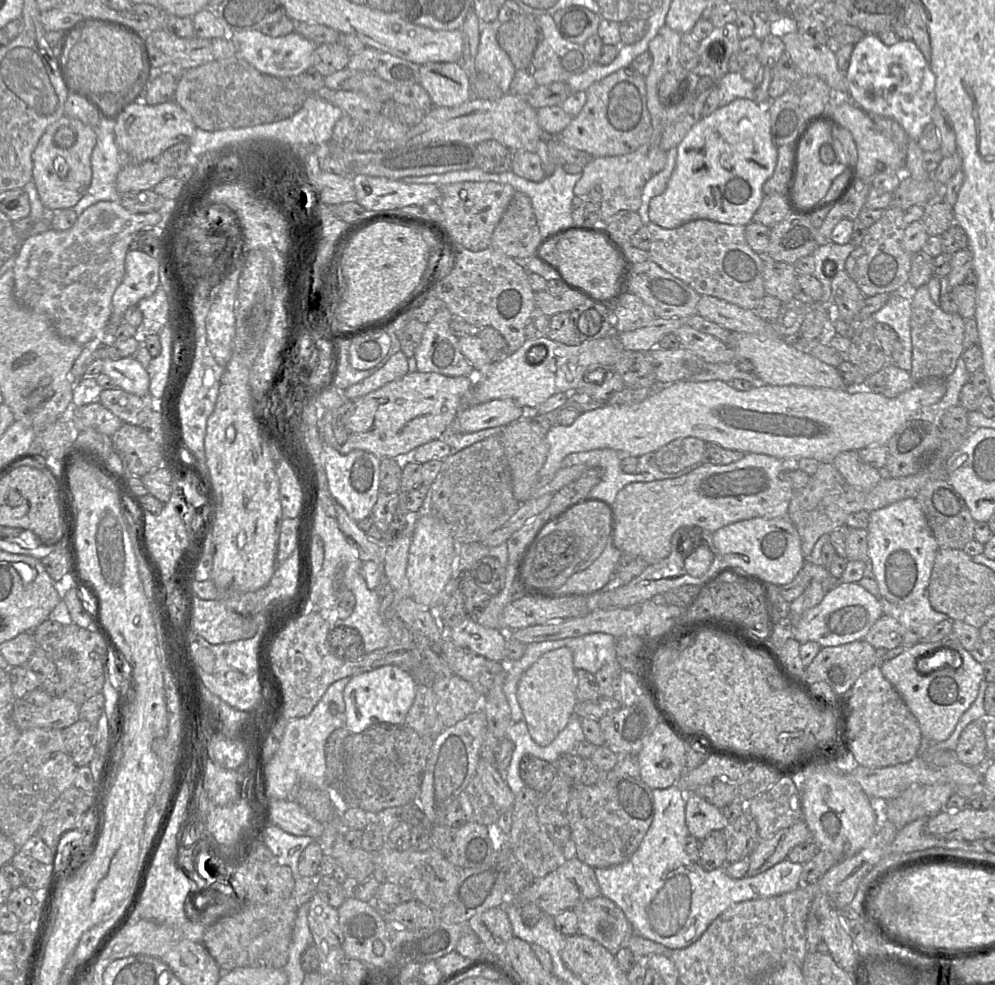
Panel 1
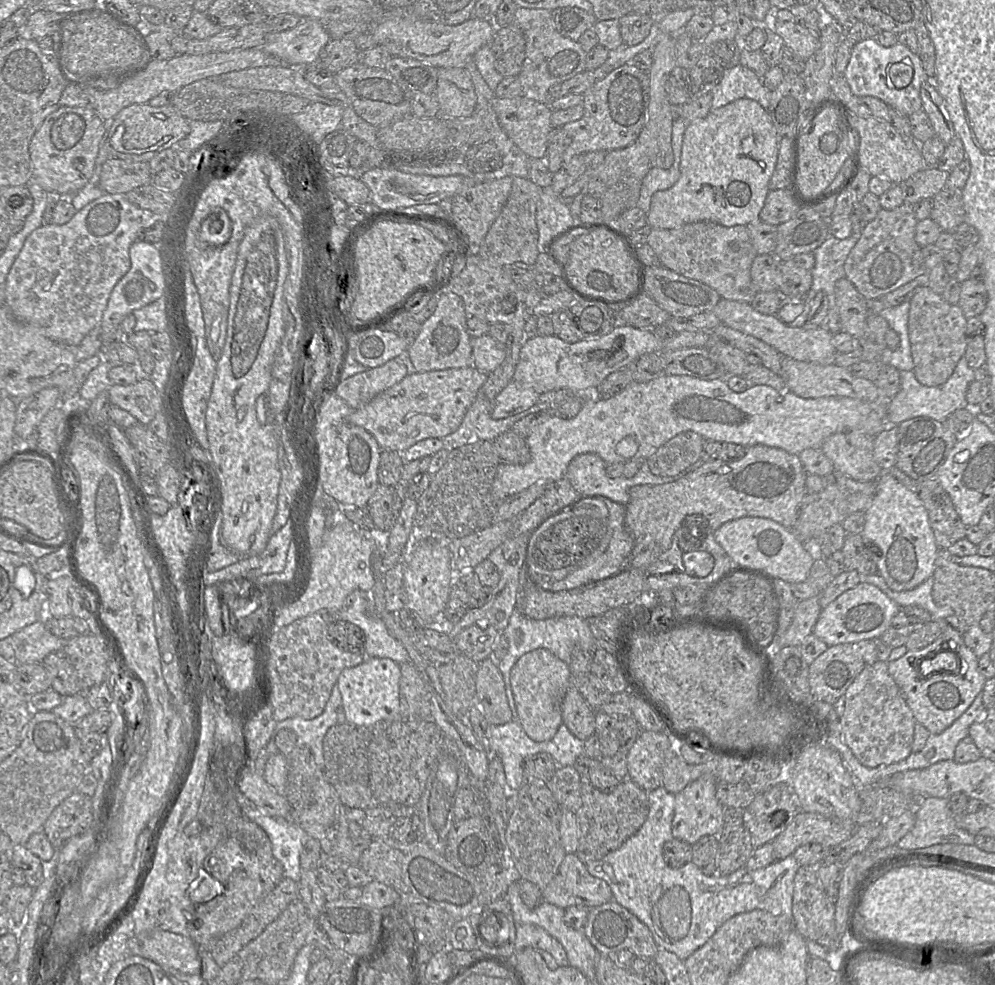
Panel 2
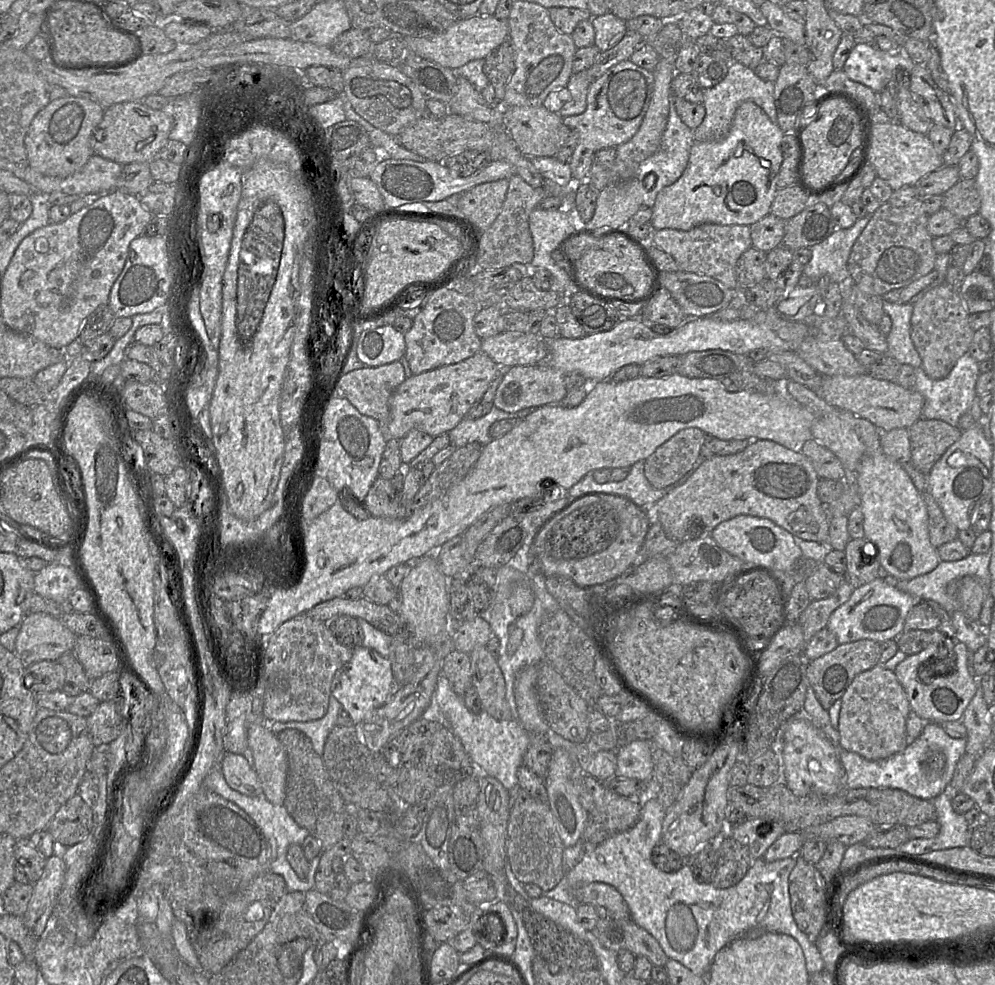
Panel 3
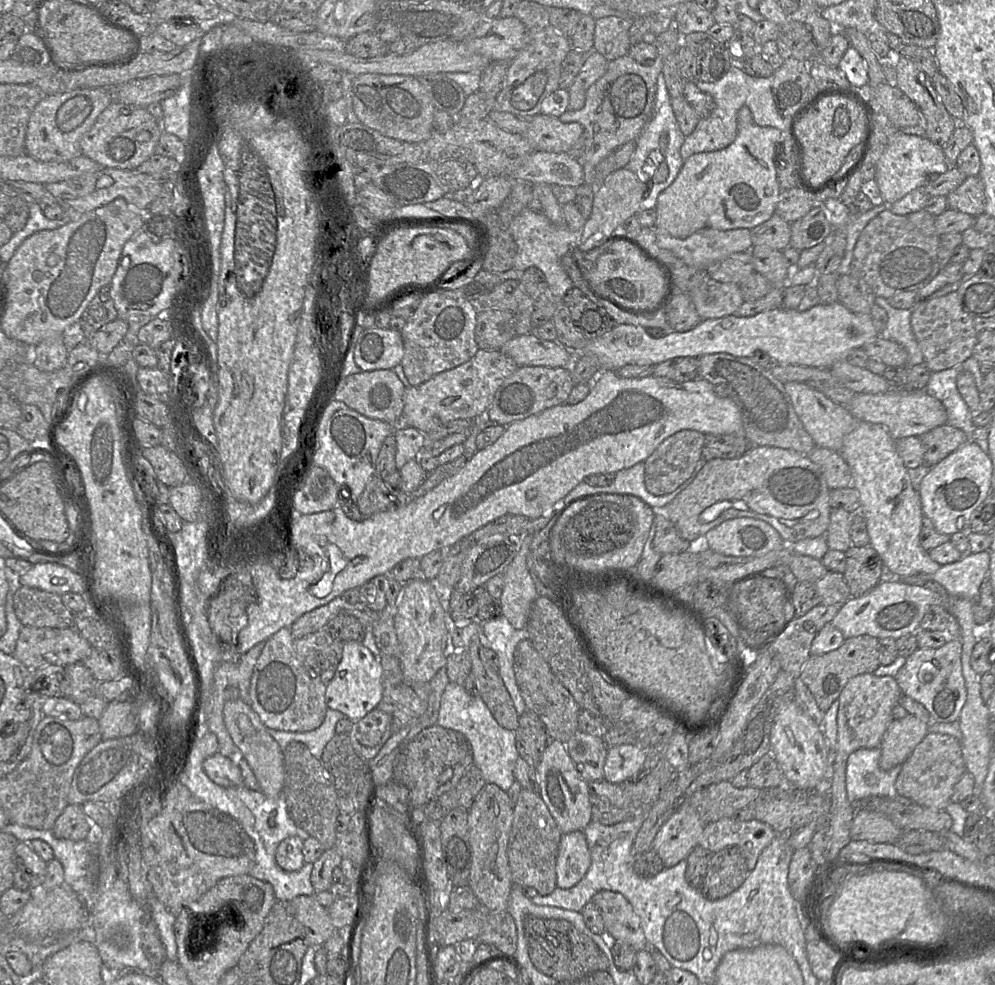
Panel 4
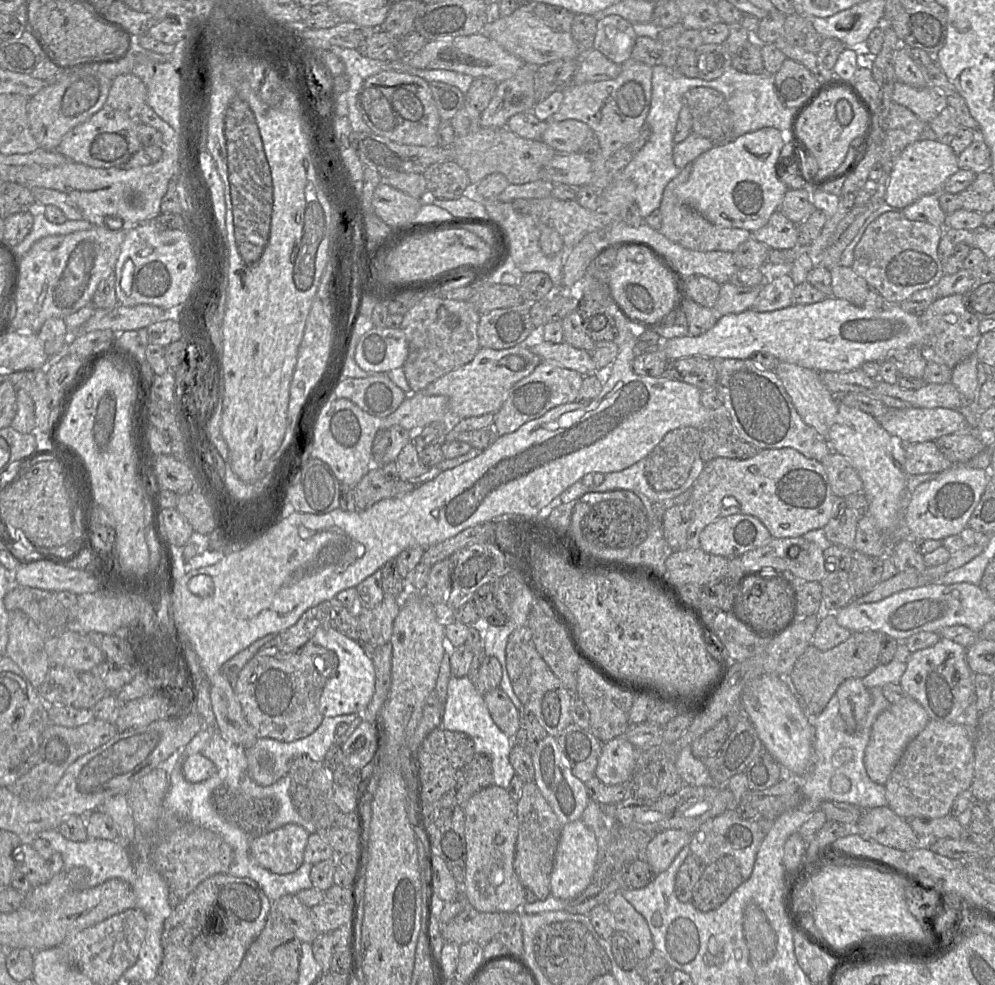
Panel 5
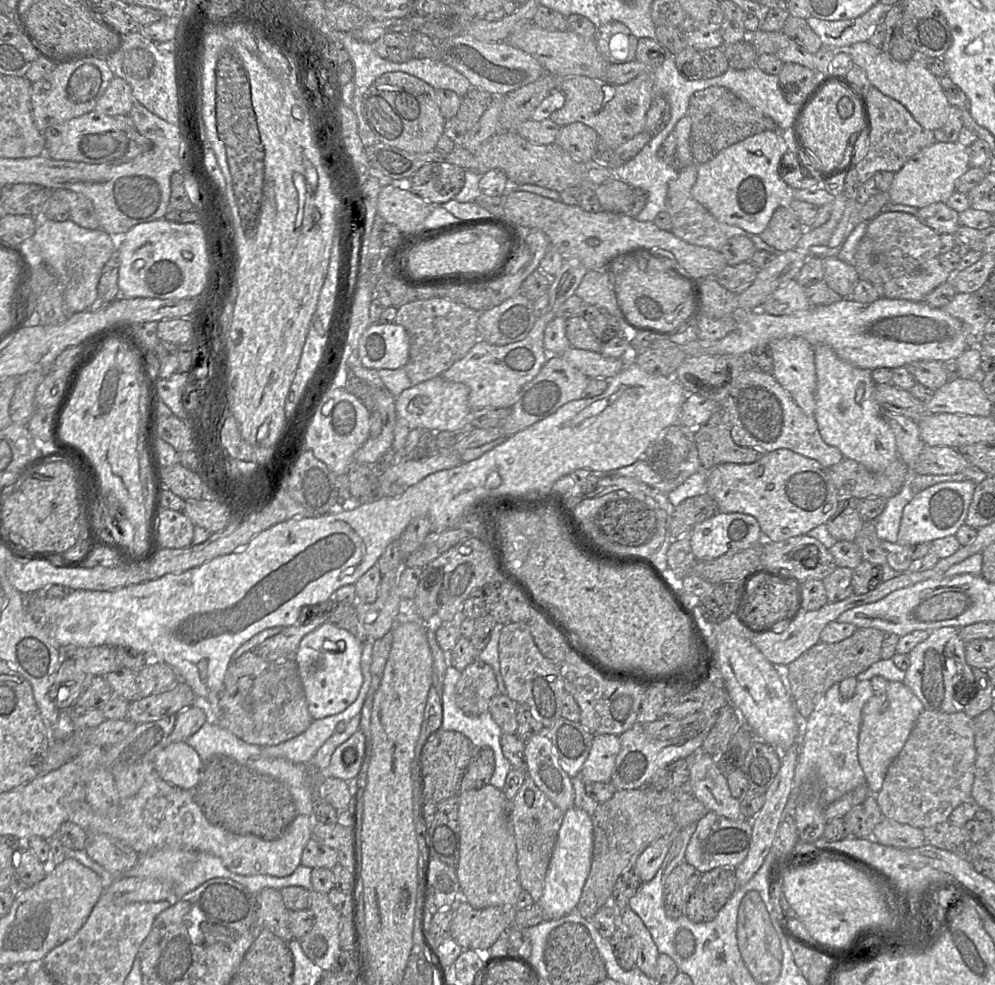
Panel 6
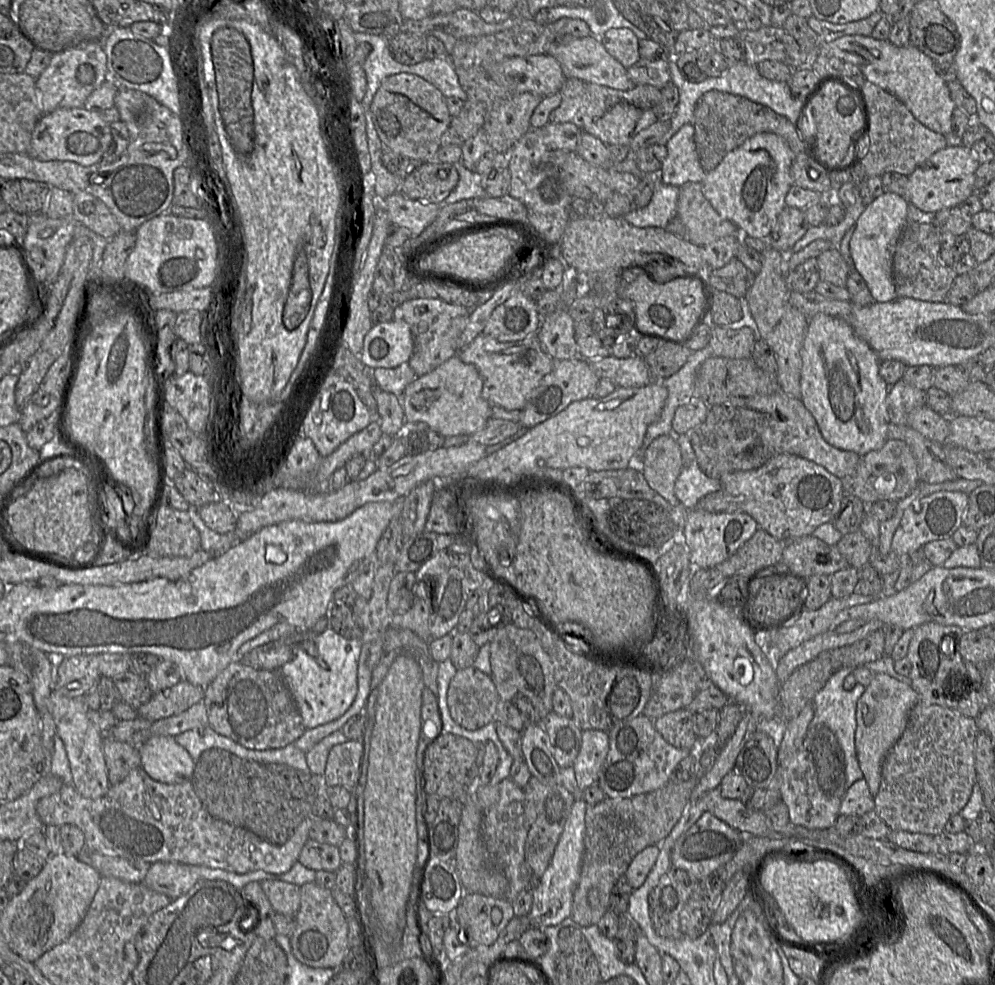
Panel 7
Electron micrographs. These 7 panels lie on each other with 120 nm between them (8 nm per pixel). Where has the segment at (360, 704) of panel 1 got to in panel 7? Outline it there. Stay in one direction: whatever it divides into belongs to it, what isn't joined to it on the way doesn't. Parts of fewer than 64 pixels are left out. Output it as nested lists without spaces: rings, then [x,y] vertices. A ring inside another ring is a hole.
[[[326,628],[320,634],[296,630],[280,639],[295,639],[293,656],[279,672],[294,698],[306,729],[341,717],[350,708],[357,693],[362,639],[346,639],[331,628]]]

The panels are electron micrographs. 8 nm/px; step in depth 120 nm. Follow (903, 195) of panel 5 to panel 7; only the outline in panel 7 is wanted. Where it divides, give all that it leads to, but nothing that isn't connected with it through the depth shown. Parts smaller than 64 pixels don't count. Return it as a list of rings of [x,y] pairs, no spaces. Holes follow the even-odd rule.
[[[947,145],[932,154],[908,176],[908,202],[923,212],[933,213],[959,206],[975,193],[975,172],[979,165],[971,147]]]

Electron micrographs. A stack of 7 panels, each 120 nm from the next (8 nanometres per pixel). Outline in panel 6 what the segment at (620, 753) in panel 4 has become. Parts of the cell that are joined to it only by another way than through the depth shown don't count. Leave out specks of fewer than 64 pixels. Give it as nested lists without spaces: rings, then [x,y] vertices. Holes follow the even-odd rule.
[[[595,735],[580,775],[584,782],[610,782],[616,757],[621,749],[618,735]]]

